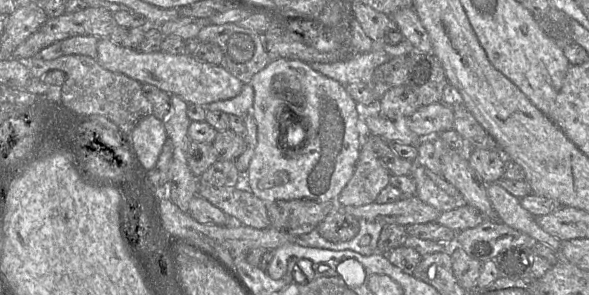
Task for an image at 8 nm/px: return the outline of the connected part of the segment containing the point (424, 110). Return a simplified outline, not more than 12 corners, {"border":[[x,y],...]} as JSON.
{"border":[[442,102],[422,105],[407,118],[421,139],[453,128],[454,113]]}

